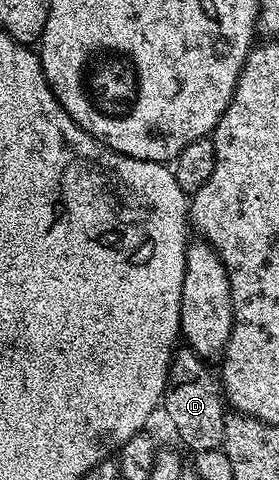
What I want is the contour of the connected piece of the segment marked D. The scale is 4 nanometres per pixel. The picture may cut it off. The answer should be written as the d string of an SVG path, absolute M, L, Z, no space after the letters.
M186 345L176 346L169 365L167 384L163 390L161 411L167 414L169 422L175 426L175 431L183 435L183 443L191 453L205 449L220 449L223 445L225 421L227 415L225 400L221 390L220 380L210 371L208 364Z

